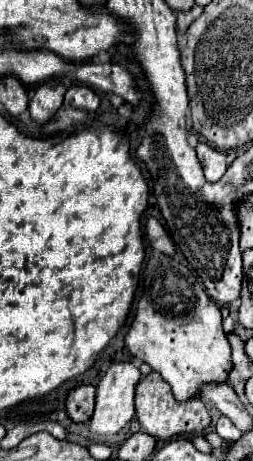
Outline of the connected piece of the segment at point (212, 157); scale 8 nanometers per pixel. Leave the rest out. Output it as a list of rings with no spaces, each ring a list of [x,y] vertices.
[[[198,143],[196,153],[198,153],[198,159],[202,163],[202,169],[204,169],[204,175],[208,181],[218,181],[226,173],[228,163],[226,163],[224,153],[220,153],[218,149],[214,149],[206,143]]]

